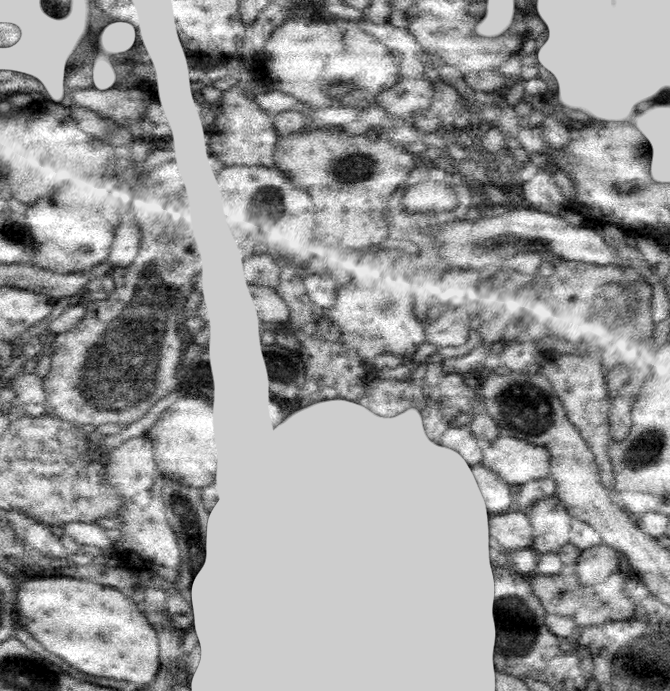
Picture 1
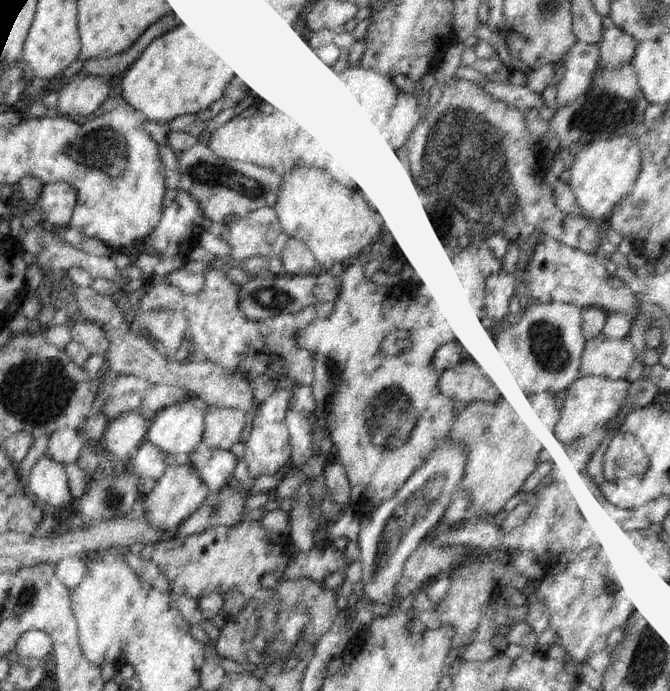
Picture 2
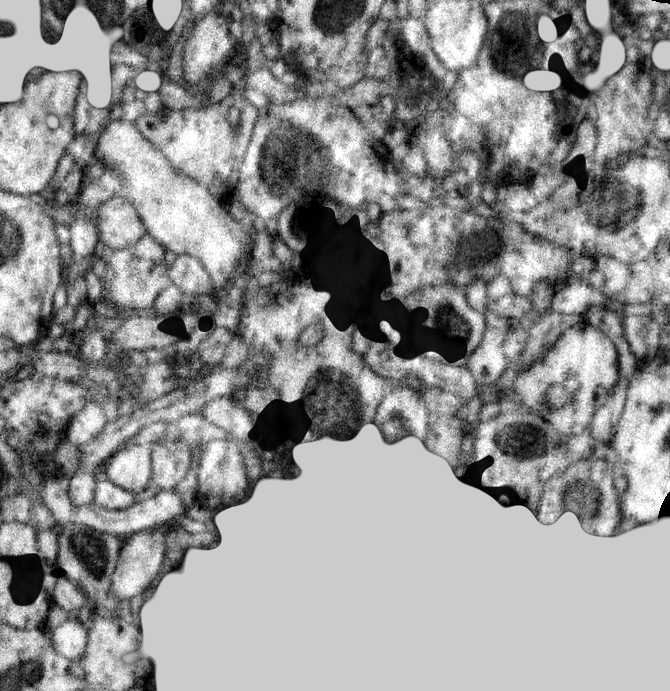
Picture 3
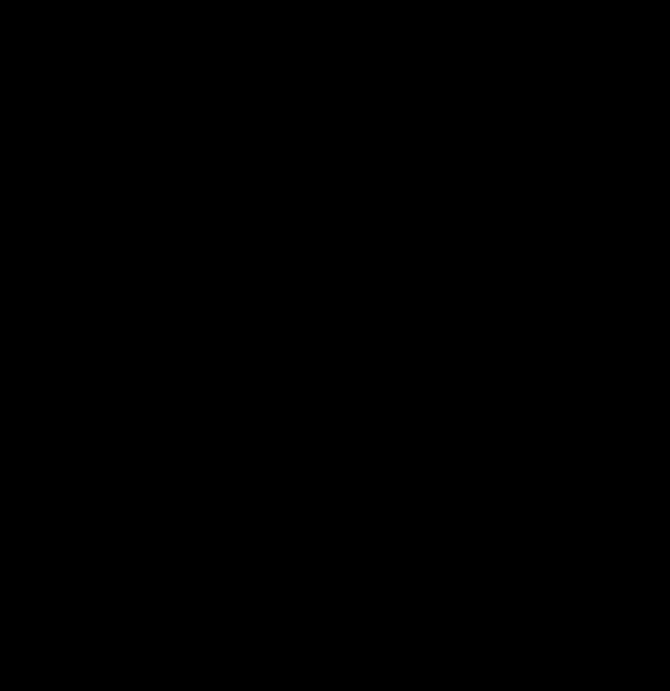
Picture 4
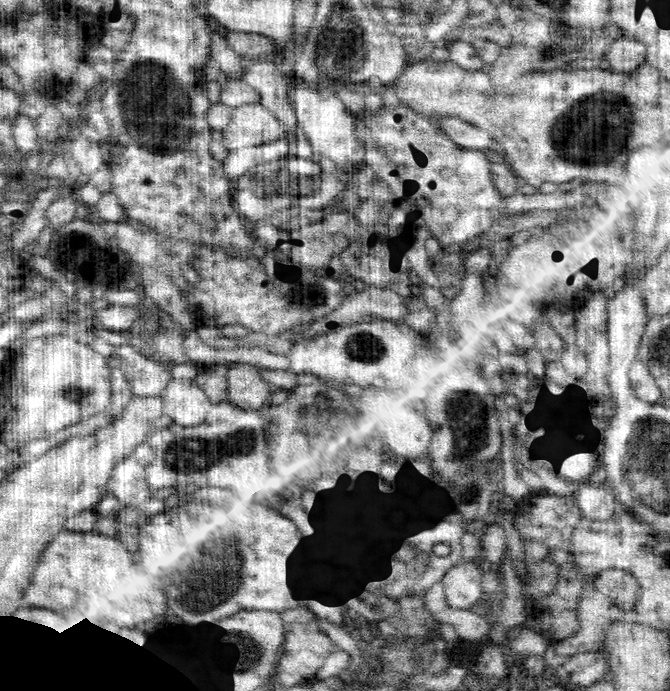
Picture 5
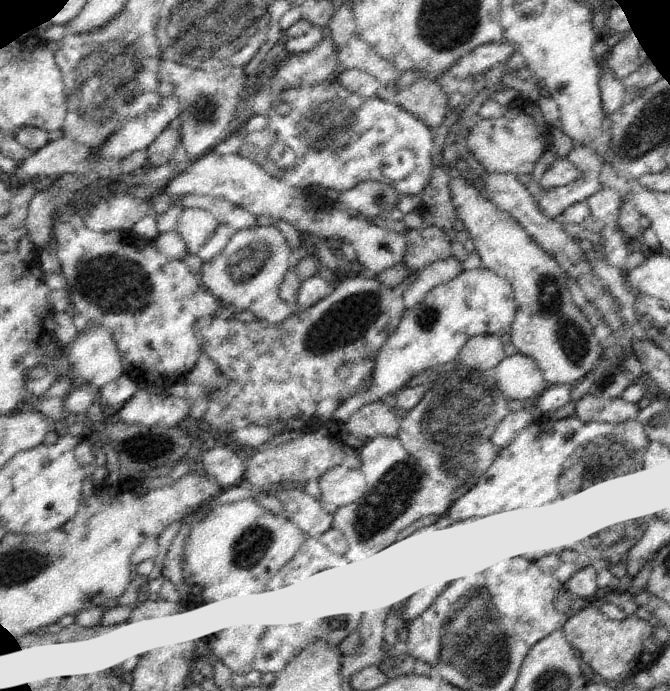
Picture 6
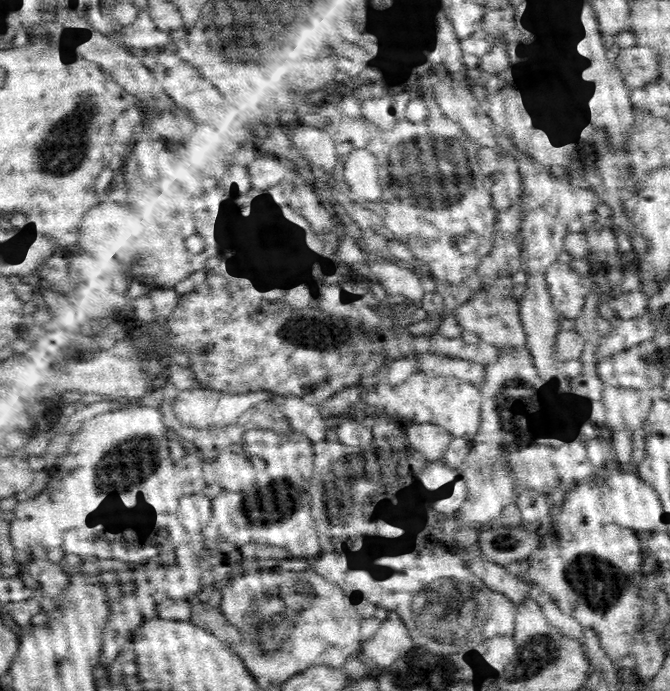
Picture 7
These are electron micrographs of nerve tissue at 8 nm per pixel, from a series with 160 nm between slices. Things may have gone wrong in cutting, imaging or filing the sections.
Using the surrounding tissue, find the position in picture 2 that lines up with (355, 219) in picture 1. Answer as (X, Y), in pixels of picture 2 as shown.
(474, 430)

